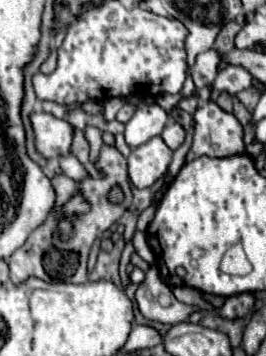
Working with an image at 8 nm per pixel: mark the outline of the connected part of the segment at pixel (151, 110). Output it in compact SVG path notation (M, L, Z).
M142 105L136 109L132 119L126 123L126 143L130 147L144 145L148 139L162 133L168 123L168 113L160 105Z

